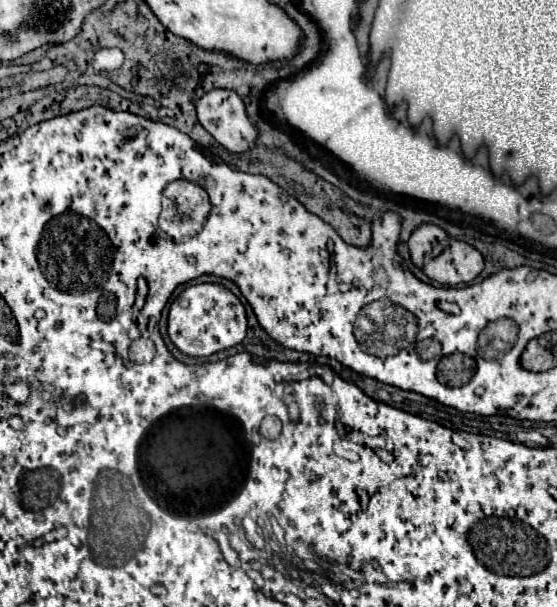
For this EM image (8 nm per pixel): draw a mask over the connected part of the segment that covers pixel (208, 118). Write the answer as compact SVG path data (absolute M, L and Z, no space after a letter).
M210 90L196 102L196 110L200 124L228 152L246 152L258 136L236 92Z

